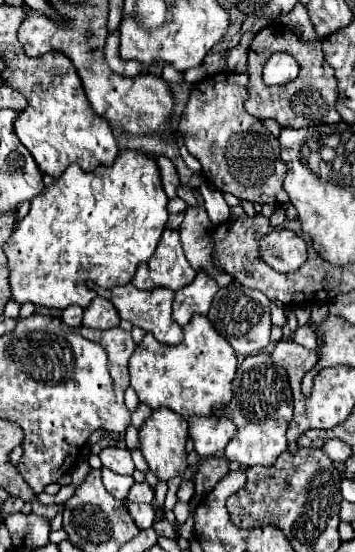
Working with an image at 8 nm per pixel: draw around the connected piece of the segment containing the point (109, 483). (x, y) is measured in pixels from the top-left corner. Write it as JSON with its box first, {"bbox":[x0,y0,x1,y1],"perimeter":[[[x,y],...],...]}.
{"bbox":[101,468,135,500],"perimeter":[[[107,468],[101,470],[103,472],[103,484],[105,488],[117,498],[117,500],[125,500],[125,496],[129,494],[131,486],[135,484],[133,476],[121,476],[121,474],[115,474],[115,472],[109,472]]]}

